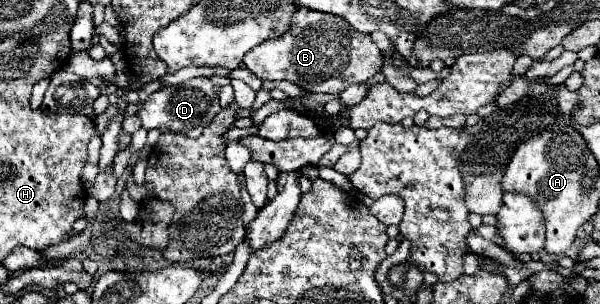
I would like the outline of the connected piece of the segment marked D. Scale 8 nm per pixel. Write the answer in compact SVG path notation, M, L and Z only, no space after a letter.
M196 77L196 79L190 79L190 81L186 81L182 85L176 85L176 87L162 87L156 93L152 93L148 97L148 101L138 111L144 129L158 129L162 133L180 131L188 137L200 135L200 131L218 113L220 113L218 87L206 77Z

